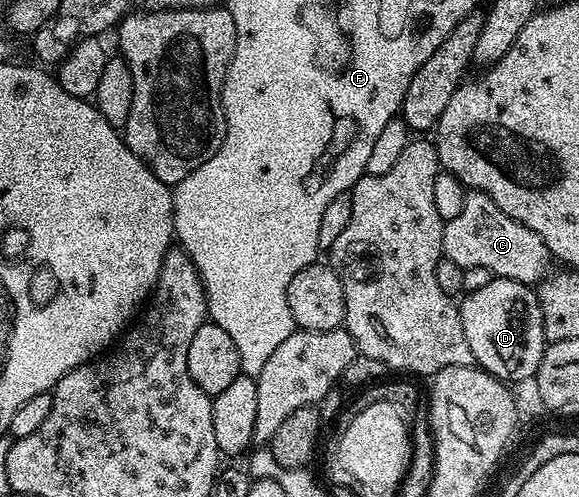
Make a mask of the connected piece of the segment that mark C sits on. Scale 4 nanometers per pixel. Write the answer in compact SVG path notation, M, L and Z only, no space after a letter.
M466 191L463 210L445 221L441 250L444 259L455 262L455 266L463 269L483 266L495 278L520 284L536 286L551 272L551 257L543 238L523 226L523 222L515 222L515 218L503 214L486 192Z

